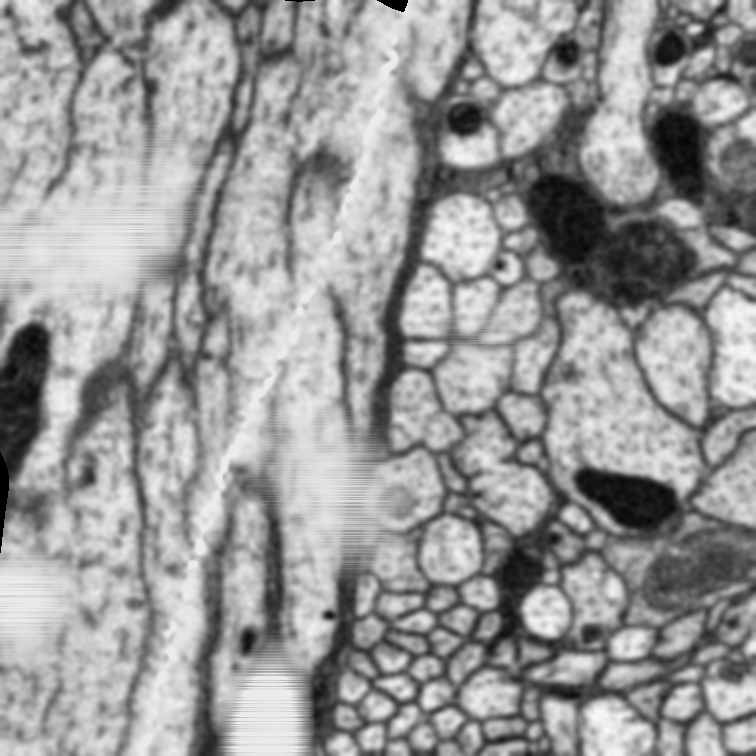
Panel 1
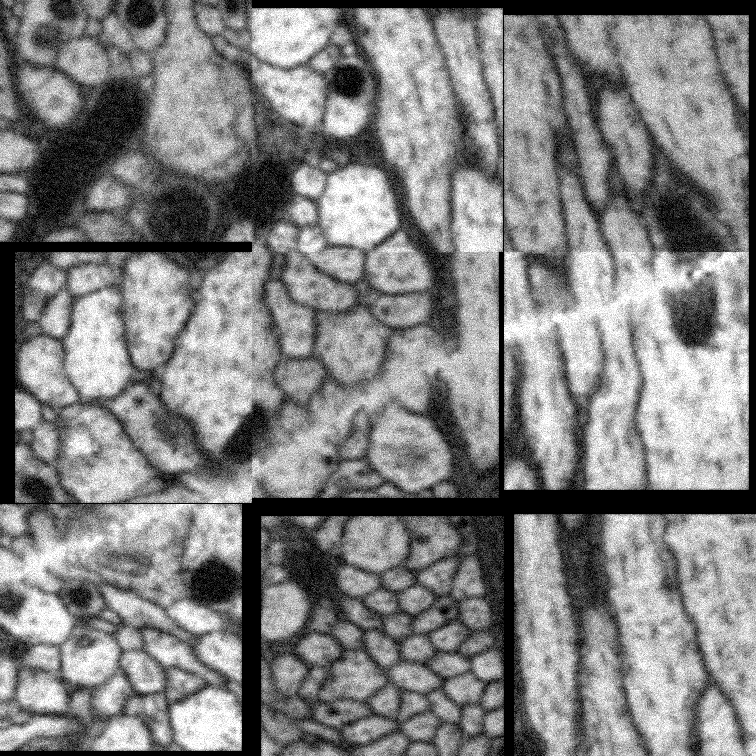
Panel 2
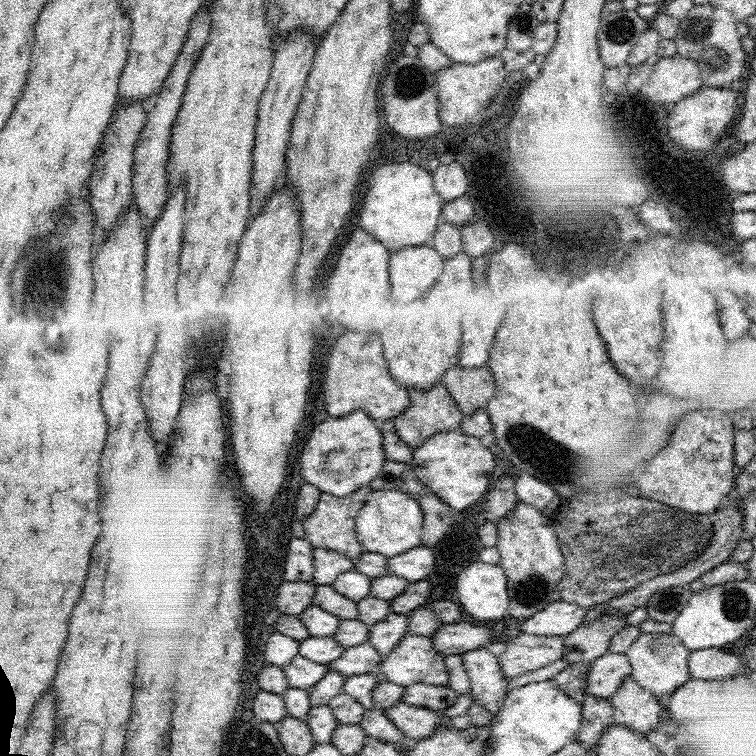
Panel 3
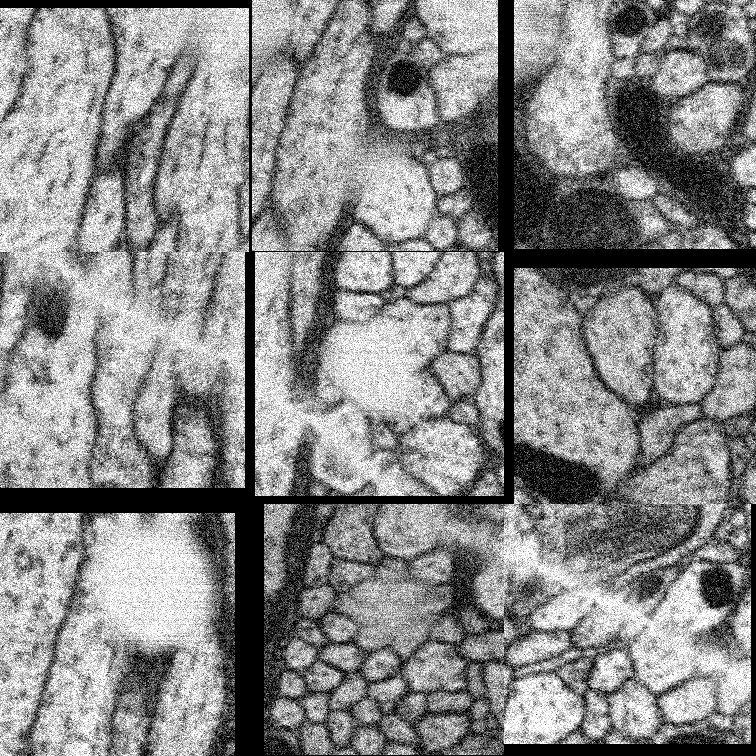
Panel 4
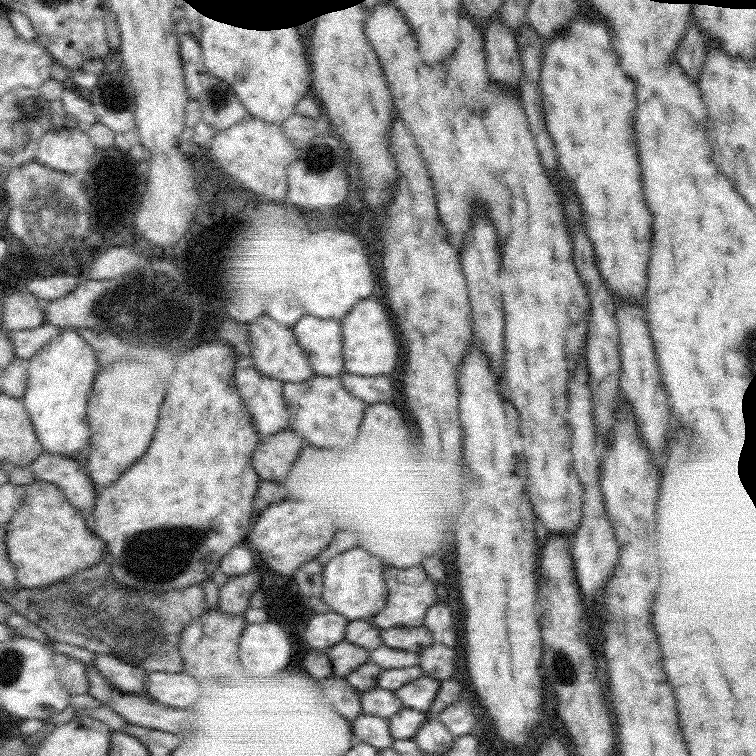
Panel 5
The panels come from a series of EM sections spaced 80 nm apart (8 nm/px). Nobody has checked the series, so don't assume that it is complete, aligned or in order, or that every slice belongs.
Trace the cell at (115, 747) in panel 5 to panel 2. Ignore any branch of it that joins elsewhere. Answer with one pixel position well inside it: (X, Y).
(147, 676)

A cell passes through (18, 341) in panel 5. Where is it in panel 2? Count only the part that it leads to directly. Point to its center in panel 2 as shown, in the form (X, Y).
(86, 279)

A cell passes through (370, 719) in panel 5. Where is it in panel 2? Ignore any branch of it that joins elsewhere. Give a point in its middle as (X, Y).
(414, 677)

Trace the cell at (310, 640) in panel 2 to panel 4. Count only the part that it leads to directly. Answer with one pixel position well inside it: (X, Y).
(497, 644)

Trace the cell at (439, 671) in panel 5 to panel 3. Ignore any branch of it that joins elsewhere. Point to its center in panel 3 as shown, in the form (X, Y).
(293, 597)

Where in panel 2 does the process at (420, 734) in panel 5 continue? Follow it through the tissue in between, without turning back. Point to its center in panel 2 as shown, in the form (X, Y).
(465, 690)

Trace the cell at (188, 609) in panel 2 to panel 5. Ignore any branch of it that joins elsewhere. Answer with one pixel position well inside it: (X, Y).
(178, 691)

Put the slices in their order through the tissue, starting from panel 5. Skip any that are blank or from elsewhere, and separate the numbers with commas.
5, 1, 4, 3, 2

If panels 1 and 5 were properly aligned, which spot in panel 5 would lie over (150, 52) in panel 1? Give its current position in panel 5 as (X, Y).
(625, 53)

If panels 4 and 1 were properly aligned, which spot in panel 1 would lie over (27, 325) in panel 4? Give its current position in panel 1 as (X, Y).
(71, 408)

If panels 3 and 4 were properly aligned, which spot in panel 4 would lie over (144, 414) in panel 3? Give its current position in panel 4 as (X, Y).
(138, 404)

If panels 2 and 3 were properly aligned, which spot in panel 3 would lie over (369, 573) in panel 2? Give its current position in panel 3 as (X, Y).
(393, 556)

